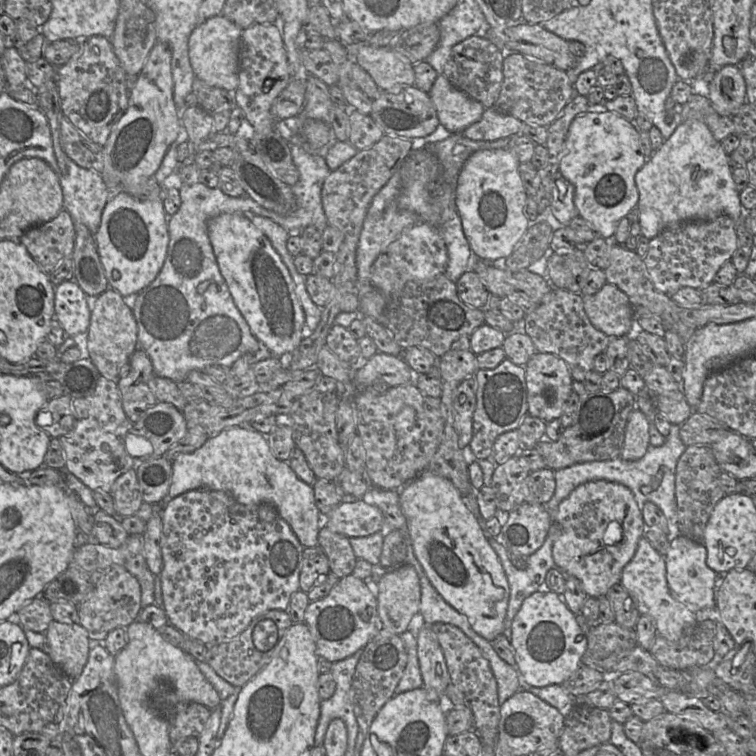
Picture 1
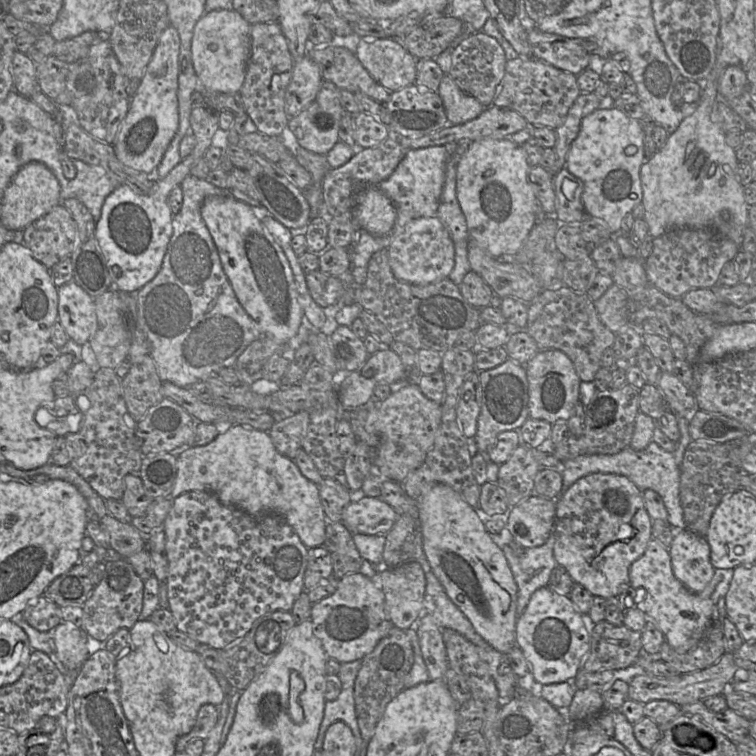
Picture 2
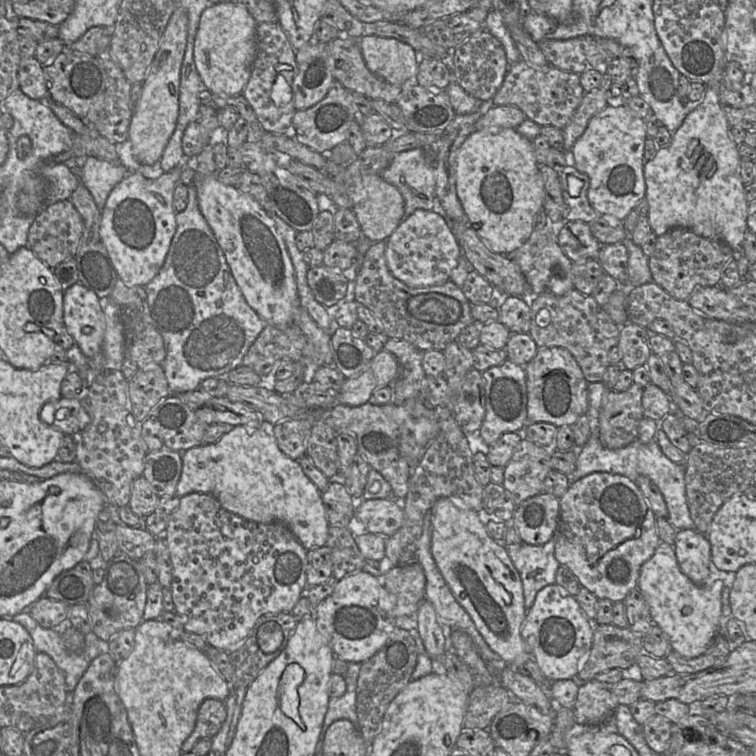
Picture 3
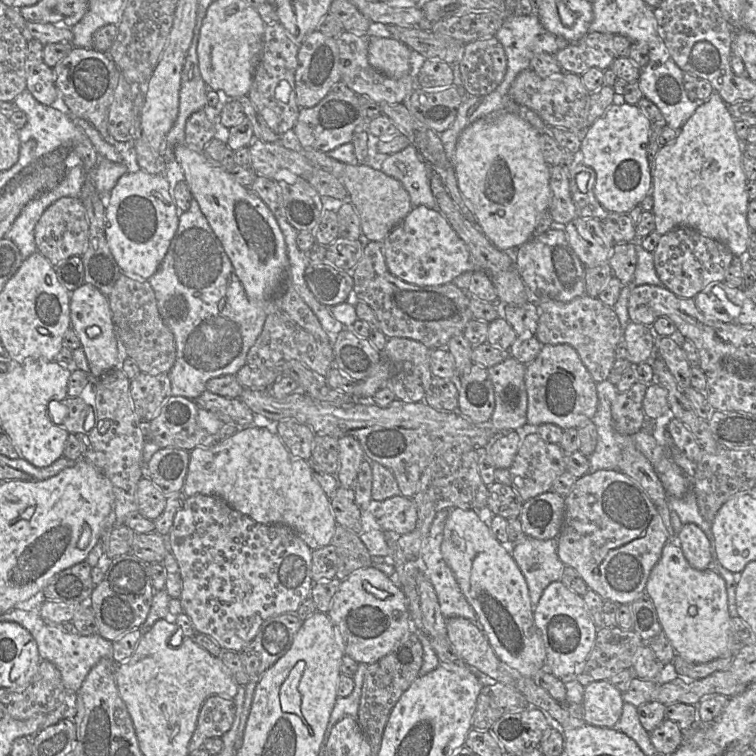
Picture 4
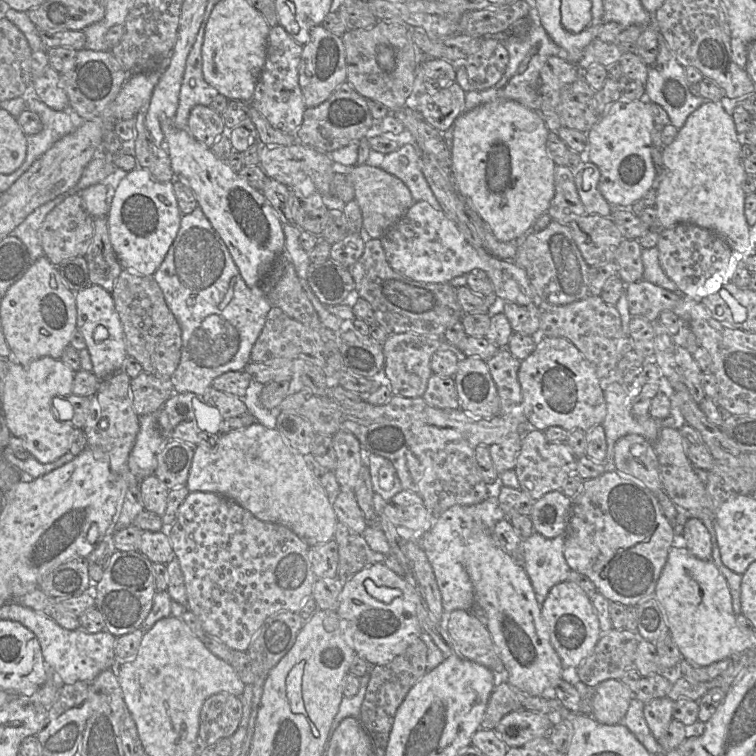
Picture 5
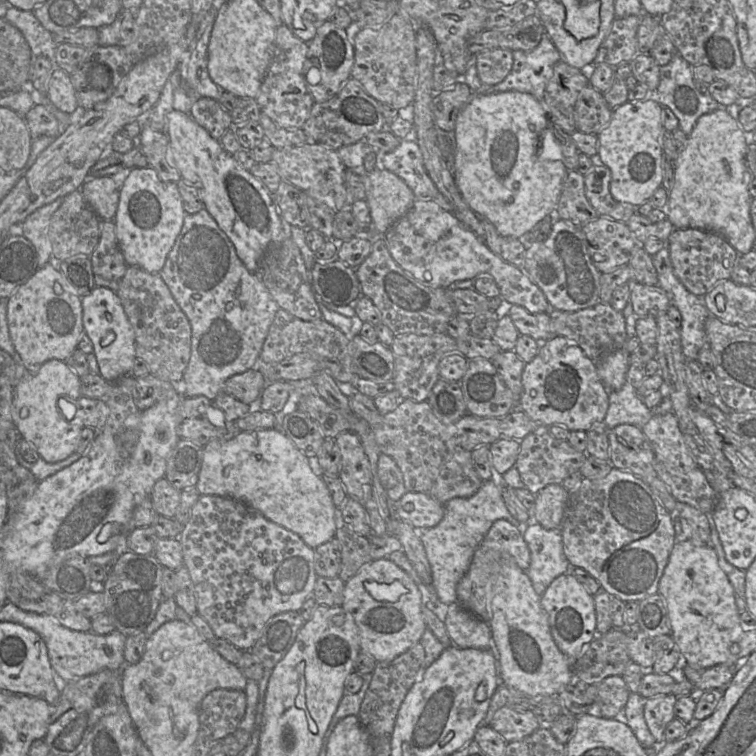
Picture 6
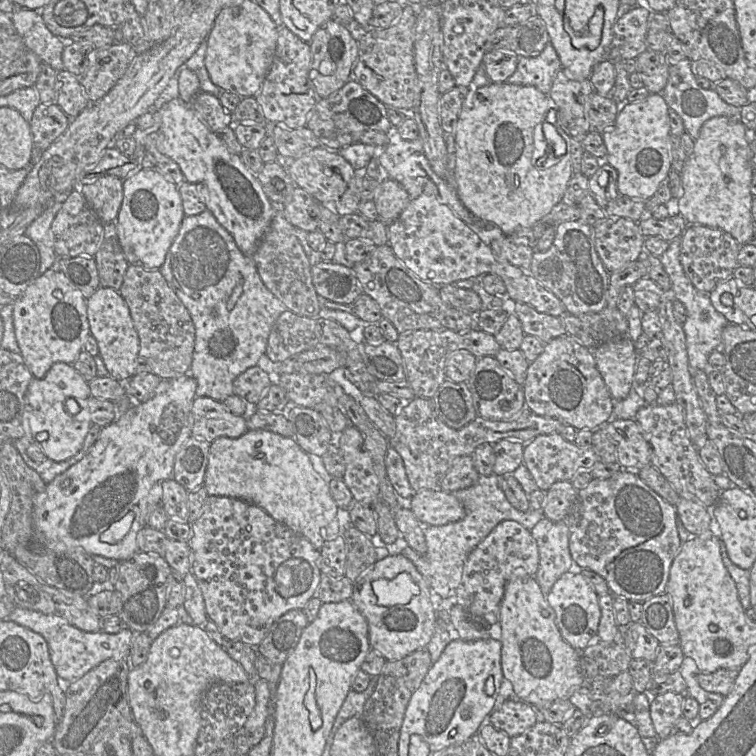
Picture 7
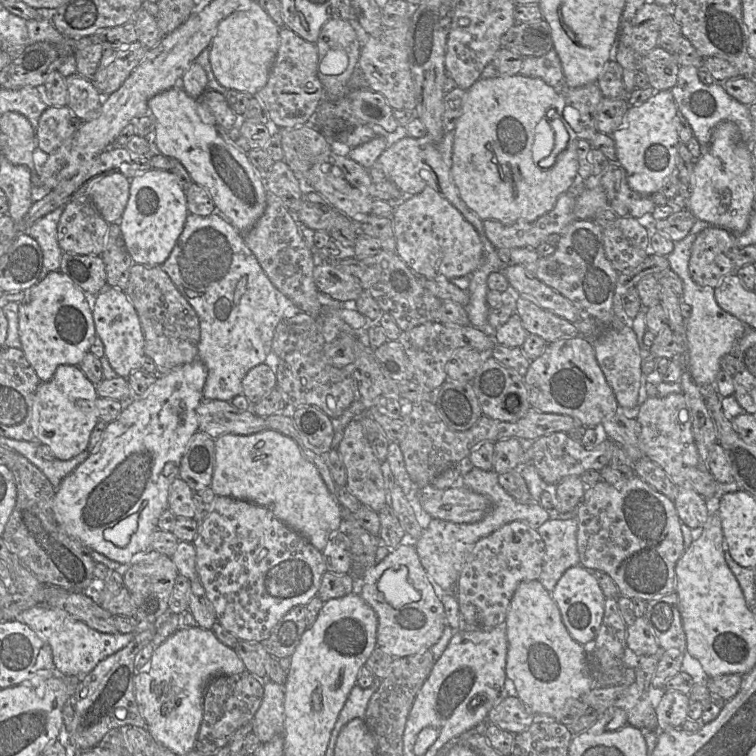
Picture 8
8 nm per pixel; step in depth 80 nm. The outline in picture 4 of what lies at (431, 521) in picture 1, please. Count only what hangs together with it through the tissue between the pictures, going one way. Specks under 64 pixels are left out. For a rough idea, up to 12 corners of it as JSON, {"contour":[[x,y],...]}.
{"contour":[[453,507],[441,553],[496,655],[545,669],[526,580],[484,511]]}

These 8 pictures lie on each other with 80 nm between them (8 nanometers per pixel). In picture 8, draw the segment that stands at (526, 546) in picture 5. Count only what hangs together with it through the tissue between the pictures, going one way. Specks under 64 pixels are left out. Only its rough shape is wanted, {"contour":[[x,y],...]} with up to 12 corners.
{"contour":[[575,518],[537,528],[545,544],[538,580],[552,592],[580,563]]}

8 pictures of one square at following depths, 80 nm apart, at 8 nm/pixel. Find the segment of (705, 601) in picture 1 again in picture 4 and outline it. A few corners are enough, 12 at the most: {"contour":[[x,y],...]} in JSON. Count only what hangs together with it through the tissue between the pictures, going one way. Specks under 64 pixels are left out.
{"contour":[[687,523],[677,536],[689,565],[708,569],[712,558],[704,531]]}

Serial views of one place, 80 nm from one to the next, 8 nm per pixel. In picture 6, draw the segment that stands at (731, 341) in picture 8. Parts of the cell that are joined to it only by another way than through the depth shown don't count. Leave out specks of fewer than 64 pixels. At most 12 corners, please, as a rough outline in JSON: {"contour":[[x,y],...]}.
{"contour":[[667,245],[652,255],[658,286],[681,314],[684,356],[708,346],[704,296],[676,277]]}

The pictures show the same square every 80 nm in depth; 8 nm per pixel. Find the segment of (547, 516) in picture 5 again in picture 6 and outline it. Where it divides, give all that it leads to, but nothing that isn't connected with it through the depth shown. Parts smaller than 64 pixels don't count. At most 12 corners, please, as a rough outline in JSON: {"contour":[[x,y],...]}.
{"contour":[[561,484],[536,494],[534,519],[560,528],[570,493]]}

